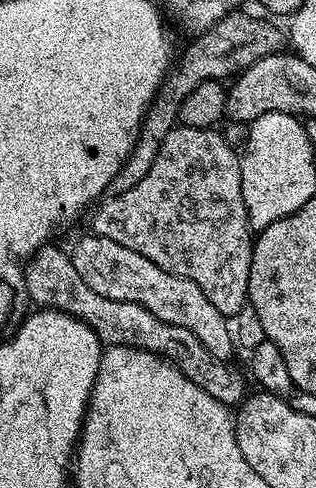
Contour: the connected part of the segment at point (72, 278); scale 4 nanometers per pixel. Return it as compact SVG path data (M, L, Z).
M67 251L60 252L57 256L52 252L47 252L37 255L27 265L24 277L29 297L45 296L48 302L52 302L55 296L60 296L54 301L55 307L90 325L98 334L101 345L122 346L125 344L131 348L156 352L180 368L186 374L186 378L194 382L194 386L202 386L202 390L206 390L210 398L226 406L239 405L244 399L245 373L243 371L240 373L235 368L235 363L219 360L217 356L210 354L210 350L206 350L206 346L202 346L202 342L198 342L194 334L190 334L190 330L182 330L182 326L170 326L170 322L162 322L154 318L150 310L134 302L118 302L114 298L106 298L103 294L94 294L94 290L90 290L90 286L86 286L86 281L79 276L78 270L74 270L74 262Z

